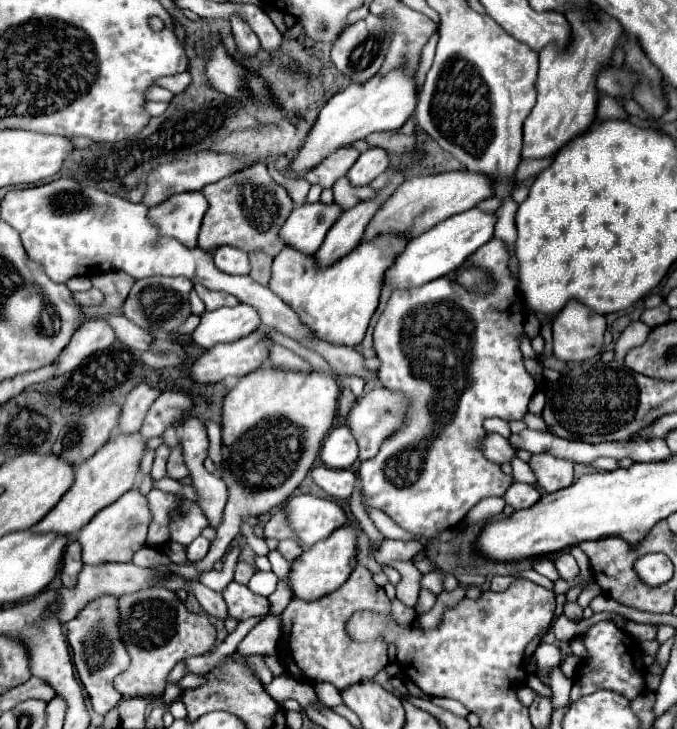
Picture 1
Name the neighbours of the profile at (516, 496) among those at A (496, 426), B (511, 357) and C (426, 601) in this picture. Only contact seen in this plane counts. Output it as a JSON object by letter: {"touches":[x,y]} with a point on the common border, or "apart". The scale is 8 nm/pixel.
{"A":"apart","B":{"touches":[507,488]},"C":"apart"}

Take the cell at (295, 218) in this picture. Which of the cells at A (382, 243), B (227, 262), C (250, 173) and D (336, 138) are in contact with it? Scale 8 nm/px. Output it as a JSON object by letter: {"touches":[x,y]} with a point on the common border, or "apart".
{"A":{"touches":[298,250]},"B":"apart","C":{"touches":[283,224]},"D":"apart"}

